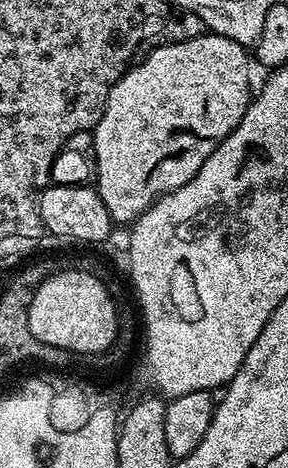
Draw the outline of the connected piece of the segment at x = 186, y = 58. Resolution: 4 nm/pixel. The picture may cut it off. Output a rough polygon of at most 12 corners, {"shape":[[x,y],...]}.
{"shape":[[204,31],[109,91],[93,185],[134,222],[189,183],[253,96],[245,46]]}

